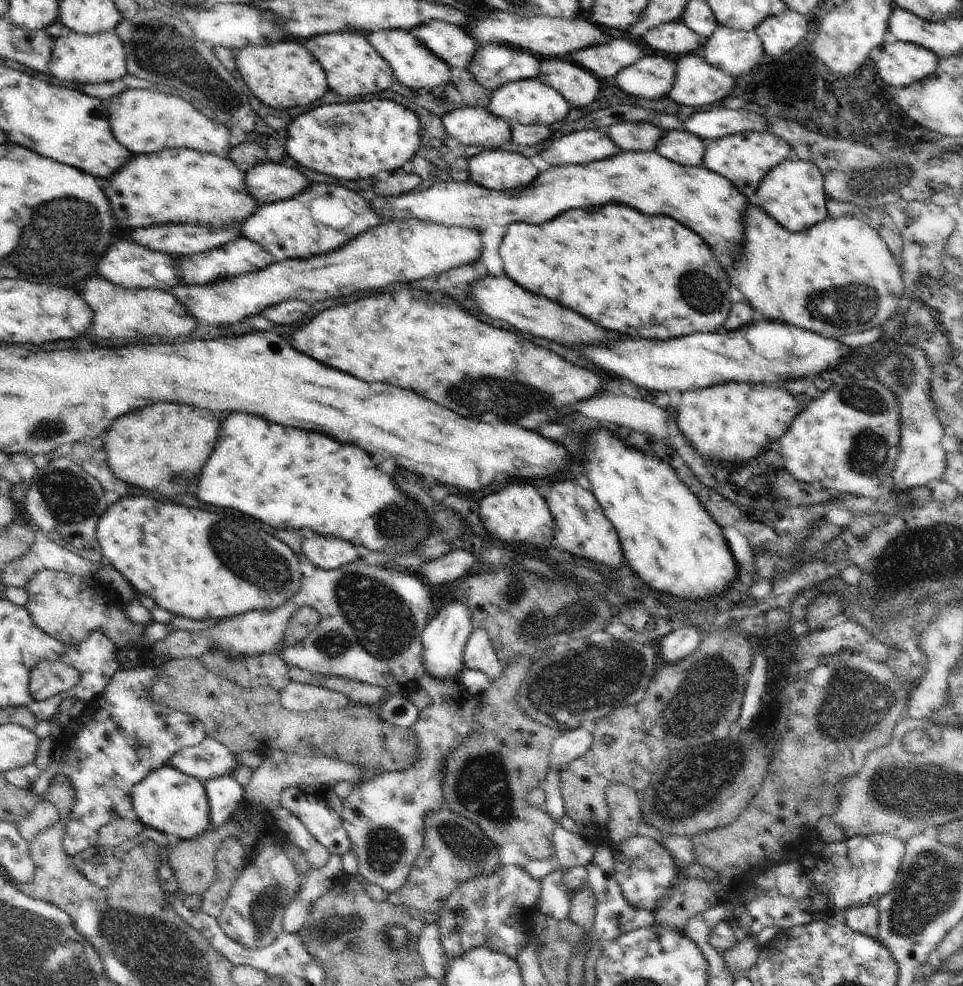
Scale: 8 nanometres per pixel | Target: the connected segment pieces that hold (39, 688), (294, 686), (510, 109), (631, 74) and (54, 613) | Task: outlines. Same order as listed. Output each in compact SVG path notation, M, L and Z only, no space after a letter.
M42 661L34 666L29 678L29 691L43 701L69 691L80 682L79 672L62 661Z
M292 680L279 693L281 705L289 711L338 710L350 704L345 694Z
M522 79L511 82L493 91L488 108L492 114L505 118L509 122L518 121L523 125L554 124L568 116L571 106L555 89L540 82L540 79Z
M653 51L642 55L615 76L617 86L626 94L652 100L668 97L676 78L676 57Z
M54 569L39 570L25 586L29 599L25 606L32 622L46 634L67 645L77 645L100 629L120 650L124 645L137 643L143 636L145 626L133 623L125 610L106 602L95 591L94 585L78 575Z

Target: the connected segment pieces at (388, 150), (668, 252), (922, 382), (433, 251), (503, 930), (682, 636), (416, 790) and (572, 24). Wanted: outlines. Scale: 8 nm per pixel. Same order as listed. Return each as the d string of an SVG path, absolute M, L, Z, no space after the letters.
M372 99L350 103L314 105L308 112L298 115L286 128L285 144L290 157L309 169L330 174L344 180L362 180L384 177L399 172L411 161L421 145L421 122L410 108L390 99Z
M606 204L592 210L568 210L548 224L508 225L499 254L505 273L516 284L584 314L588 320L626 336L668 340L722 330L731 309L728 276L710 246L669 216L640 214L630 206Z
M888 346L890 354L880 365L874 366L878 381L890 388L901 402L901 439L898 458L893 470L893 490L891 496L902 492L912 492L912 488L928 486L934 480L941 481L946 472L946 452L942 446L944 430L940 415L934 410L930 398L932 369L924 346Z
M404 220L388 221L347 242L338 250L328 254L316 255L309 259L288 259L281 263L272 263L268 268L252 274L240 275L231 279L220 280L204 286L184 285L172 286L167 291L184 303L200 324L210 322L214 326L232 326L234 322L262 315L269 306L276 306L285 300L300 299L310 302L324 302L328 298L350 296L354 292L362 292L368 288L380 288L394 282L410 282L416 278L426 278L432 274L440 274L450 268L470 264L480 259L482 252L481 232L468 227L449 227L424 221Z
M499 866L488 877L480 875L462 883L453 890L444 906L439 910L438 928L442 946L450 959L459 957L467 950L477 946L485 946L494 951L507 954L515 960L515 956L527 945L533 932L533 921L539 913L537 900L541 891L541 879L535 879L520 866Z
M684 626L684 628L671 632L658 642L659 656L666 662L677 663L684 660L698 648L700 641L707 632L700 632L698 628Z
M424 675L419 682L431 698L430 706L419 712L418 720L410 730L416 737L417 761L401 771L394 771L374 777L371 781L354 784L352 793L343 801L340 812L343 827L351 840L351 850L356 853L358 878L381 886L386 892L394 892L405 885L410 869L425 841L425 817L429 812L446 808L443 782L445 781L445 763L452 751L455 751L470 732L481 730L482 725L472 718L471 709L477 705L477 699L467 694L460 675L456 679L439 681L430 675Z
M486 11L484 19L471 18L472 22L465 26L467 33L475 41L483 43L504 43L522 50L526 50L540 58L567 58L573 52L607 45L613 38L604 28L592 24L586 18L561 19L558 17L535 16L519 17L502 11Z

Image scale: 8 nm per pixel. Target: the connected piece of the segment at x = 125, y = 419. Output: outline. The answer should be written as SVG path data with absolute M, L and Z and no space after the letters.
M154 404L132 410L118 418L106 432L104 450L111 475L130 486L156 490L158 494L184 494L188 484L196 484L218 438L220 422L210 410L180 404Z

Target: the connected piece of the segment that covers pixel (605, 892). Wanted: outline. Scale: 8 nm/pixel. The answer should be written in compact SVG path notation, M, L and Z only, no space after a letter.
M606 846L595 847L593 857L585 867L587 870L587 884L592 888L596 898L596 912L590 938L602 940L603 948L606 948L610 941L617 939L620 935L652 926L655 923L654 913L632 906L624 898L619 882L615 878L614 853L612 849Z

